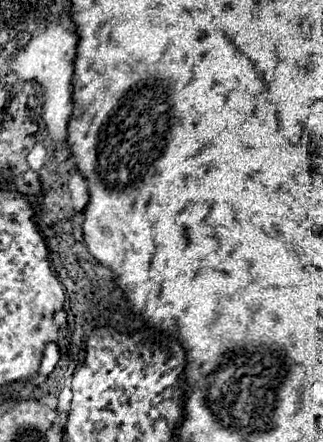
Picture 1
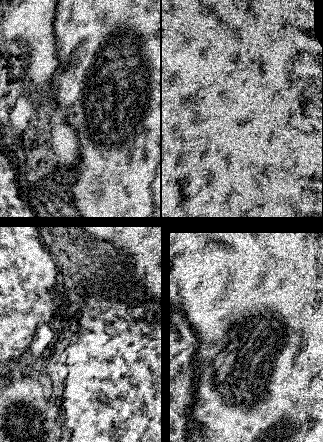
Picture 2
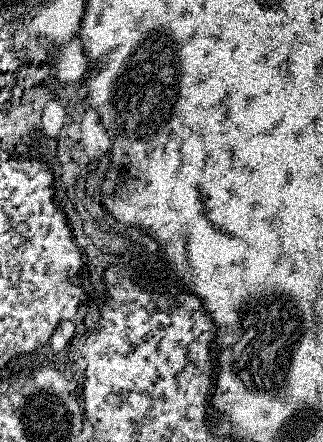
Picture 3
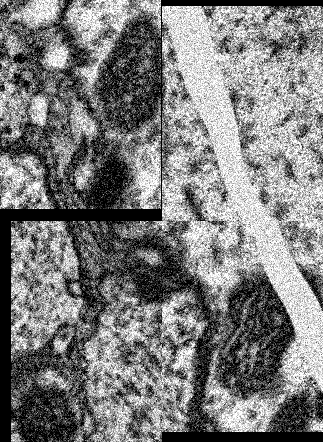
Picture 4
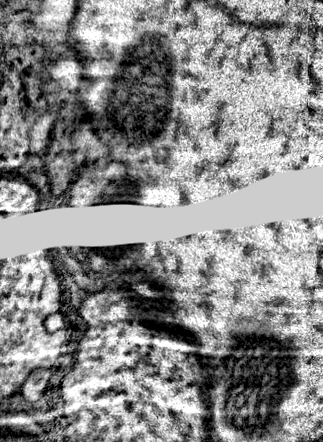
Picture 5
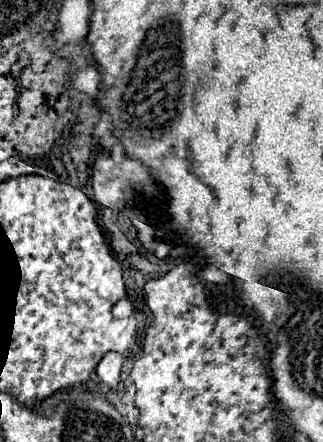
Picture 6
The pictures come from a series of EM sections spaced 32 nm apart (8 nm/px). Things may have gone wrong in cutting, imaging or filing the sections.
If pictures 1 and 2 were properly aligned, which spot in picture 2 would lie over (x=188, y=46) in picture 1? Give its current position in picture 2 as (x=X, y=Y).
(x=151, y=1)

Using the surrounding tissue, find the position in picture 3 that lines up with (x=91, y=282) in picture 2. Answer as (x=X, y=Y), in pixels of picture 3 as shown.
(x=115, y=271)

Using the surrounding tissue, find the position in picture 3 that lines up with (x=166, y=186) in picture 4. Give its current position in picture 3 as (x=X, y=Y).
(x=179, y=173)

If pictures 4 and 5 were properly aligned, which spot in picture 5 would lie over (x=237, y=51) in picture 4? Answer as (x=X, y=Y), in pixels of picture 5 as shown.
(x=217, y=68)

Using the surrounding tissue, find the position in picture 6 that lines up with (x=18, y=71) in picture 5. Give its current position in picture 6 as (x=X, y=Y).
(x=38, y=83)

